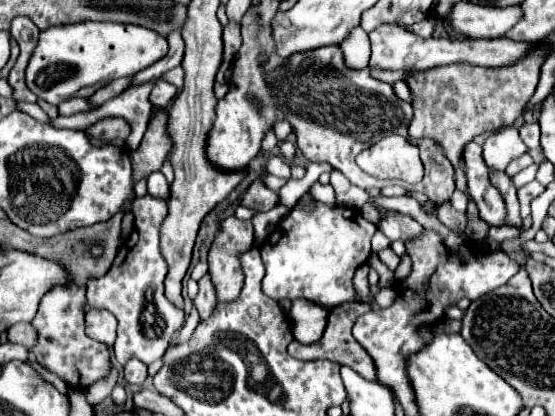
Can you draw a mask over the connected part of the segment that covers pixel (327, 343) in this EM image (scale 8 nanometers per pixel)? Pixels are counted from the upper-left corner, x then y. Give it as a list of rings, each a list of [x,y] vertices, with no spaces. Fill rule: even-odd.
[[[342,303],[338,307],[332,307],[330,309],[330,315],[328,315],[328,325],[324,329],[324,335],[320,337],[320,341],[314,341],[310,345],[304,345],[300,341],[292,341],[288,345],[288,353],[296,359],[302,359],[302,361],[310,361],[310,359],[328,359],[328,361],[336,361],[340,365],[348,365],[352,369],[356,369],[356,373],[360,373],[362,377],[370,379],[370,381],[376,381],[376,365],[372,361],[372,357],[368,355],[368,351],[354,339],[352,335],[352,325],[356,323],[356,319],[364,313],[368,313],[372,307],[368,303]]]

